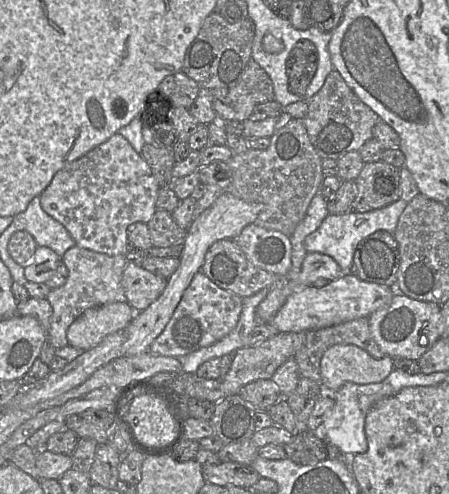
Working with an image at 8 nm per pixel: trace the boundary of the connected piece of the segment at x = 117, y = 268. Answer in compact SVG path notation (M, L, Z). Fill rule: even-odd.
M75 245L61 259L68 269L67 280L61 287L51 289L46 297L52 307L48 338L55 349L68 345L69 326L86 310L114 302L127 302L121 285L128 263L125 256L110 256Z

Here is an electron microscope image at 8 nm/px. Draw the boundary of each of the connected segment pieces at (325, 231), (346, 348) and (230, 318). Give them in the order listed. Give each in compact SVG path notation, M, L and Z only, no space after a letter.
M400 198L386 207L365 213L348 211L340 215L328 214L319 228L306 237L304 241L305 249L307 253L318 252L331 256L344 273L349 273L358 243L378 230L385 230L394 234L399 218L407 203Z
M337 344L328 348L321 358L321 383L326 392L335 393L347 382L381 382L393 369L391 356L377 359L356 345Z
M202 271L197 272L183 293L170 321L148 351L154 355L178 358L213 345L236 327L242 302L240 296L218 287Z

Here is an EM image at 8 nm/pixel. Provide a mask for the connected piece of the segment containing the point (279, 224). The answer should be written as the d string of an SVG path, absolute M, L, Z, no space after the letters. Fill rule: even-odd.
M291 119L275 132L267 149L247 149L234 154L227 163L232 170L232 182L224 190L245 201L261 204L262 210L253 223L288 237L304 219L324 179L322 158L310 142L301 119Z

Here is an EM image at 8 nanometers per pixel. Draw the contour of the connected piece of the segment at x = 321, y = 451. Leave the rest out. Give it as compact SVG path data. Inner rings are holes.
M317 432L294 433L293 441L283 447L286 458L299 465L314 465L328 458L328 443Z

